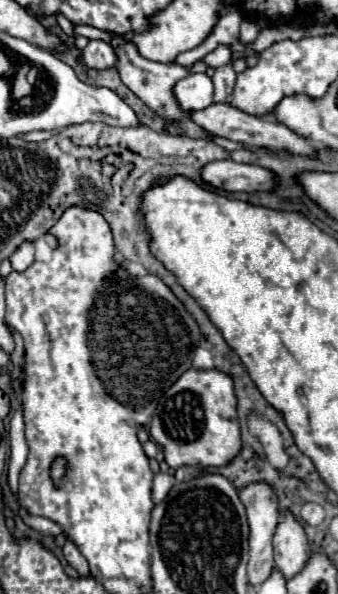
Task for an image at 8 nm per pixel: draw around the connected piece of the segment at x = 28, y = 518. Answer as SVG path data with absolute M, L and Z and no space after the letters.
M25 514L23 516L23 521L32 529L39 531L44 535L56 537L59 534L64 534L67 536L59 525L47 518Z

